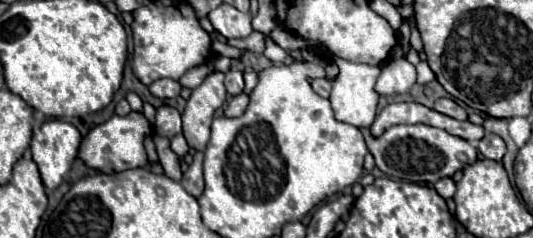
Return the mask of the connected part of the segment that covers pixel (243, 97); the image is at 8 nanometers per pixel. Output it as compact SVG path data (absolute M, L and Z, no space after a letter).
M240 93L240 95L234 95L232 97L232 101L228 103L228 107L226 107L226 117L240 117L242 113L244 113L244 109L248 107L248 95L246 93Z

